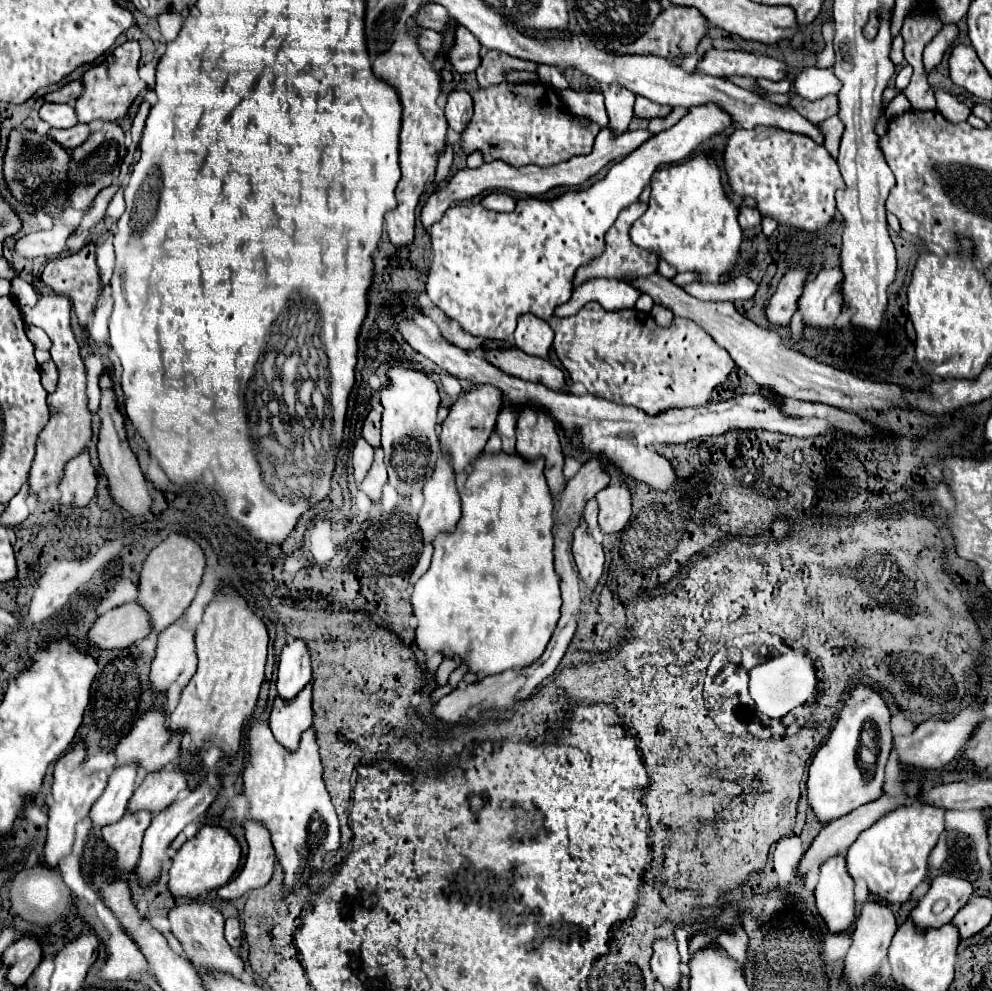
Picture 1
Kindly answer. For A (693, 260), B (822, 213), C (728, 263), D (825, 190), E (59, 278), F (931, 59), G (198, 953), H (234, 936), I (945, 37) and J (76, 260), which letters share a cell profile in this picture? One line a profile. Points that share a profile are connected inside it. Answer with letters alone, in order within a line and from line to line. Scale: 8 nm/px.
A C
B D
E J
F I
G
H

